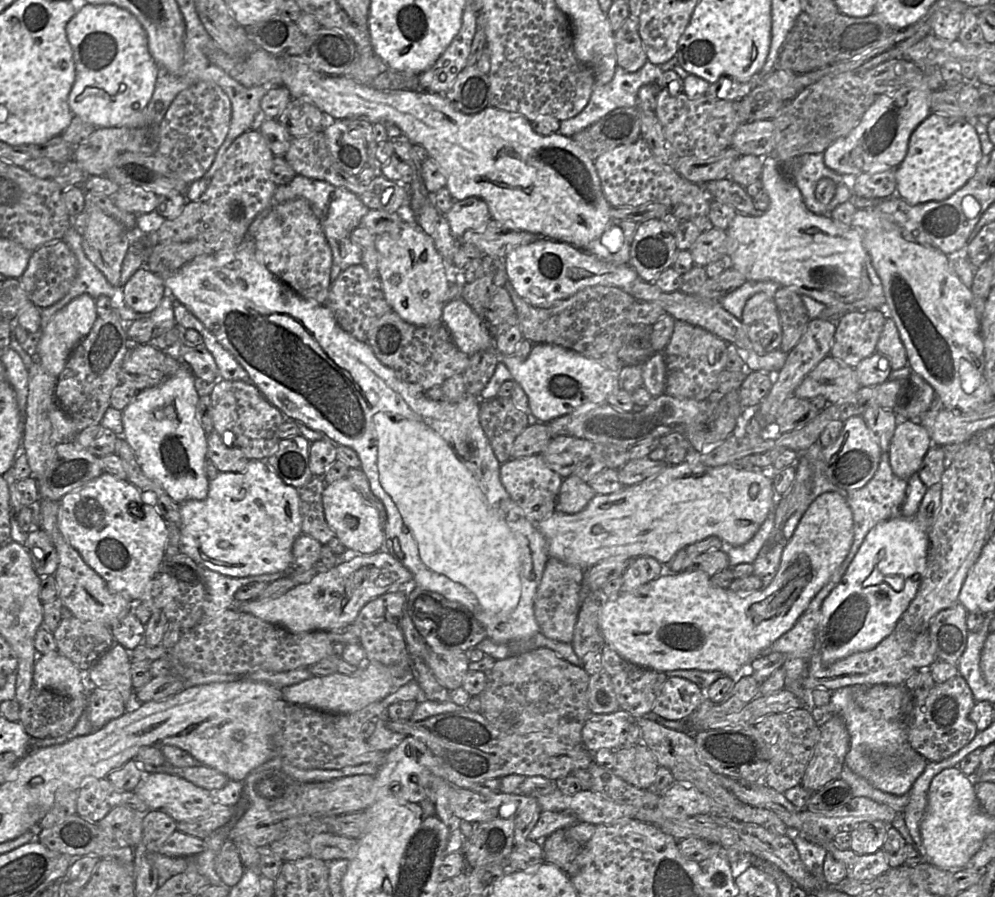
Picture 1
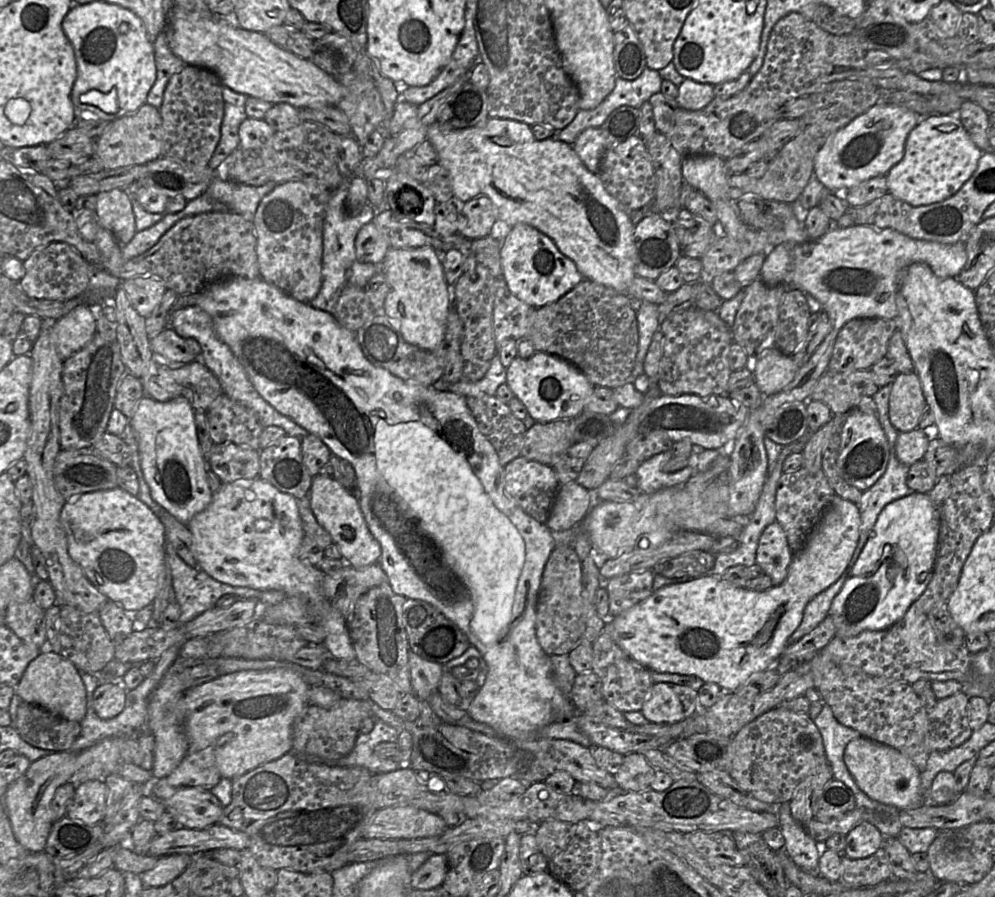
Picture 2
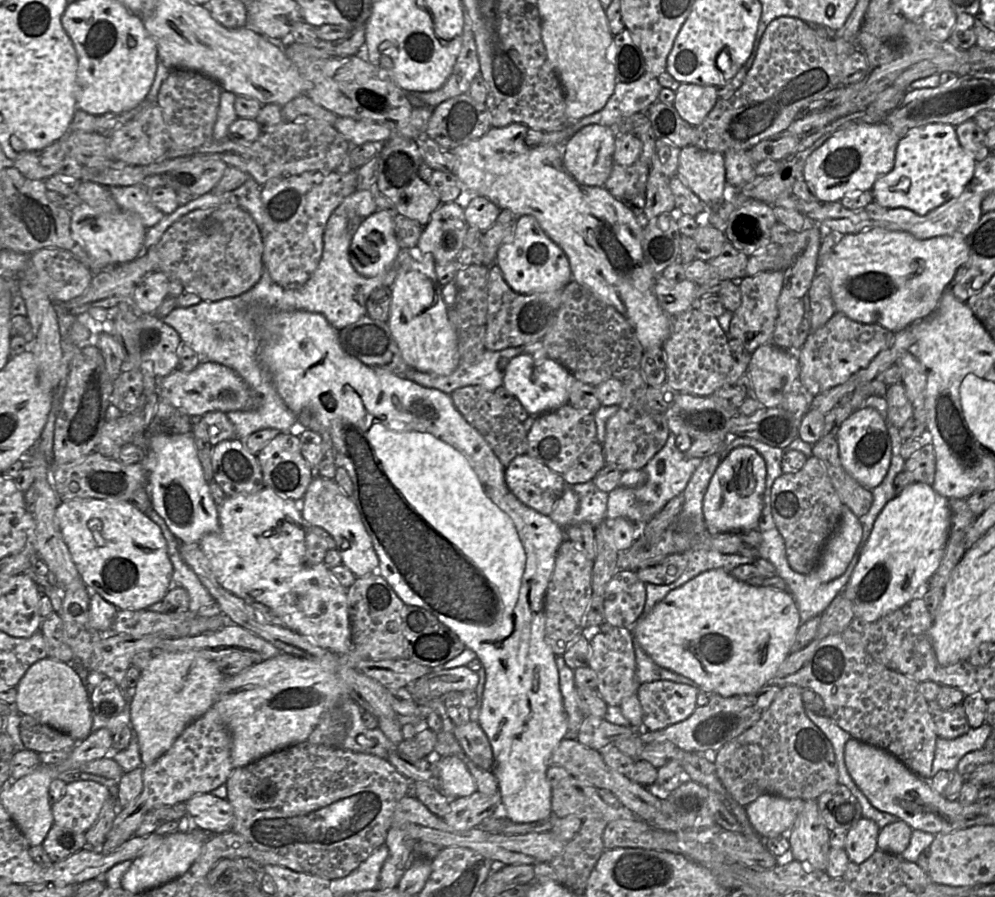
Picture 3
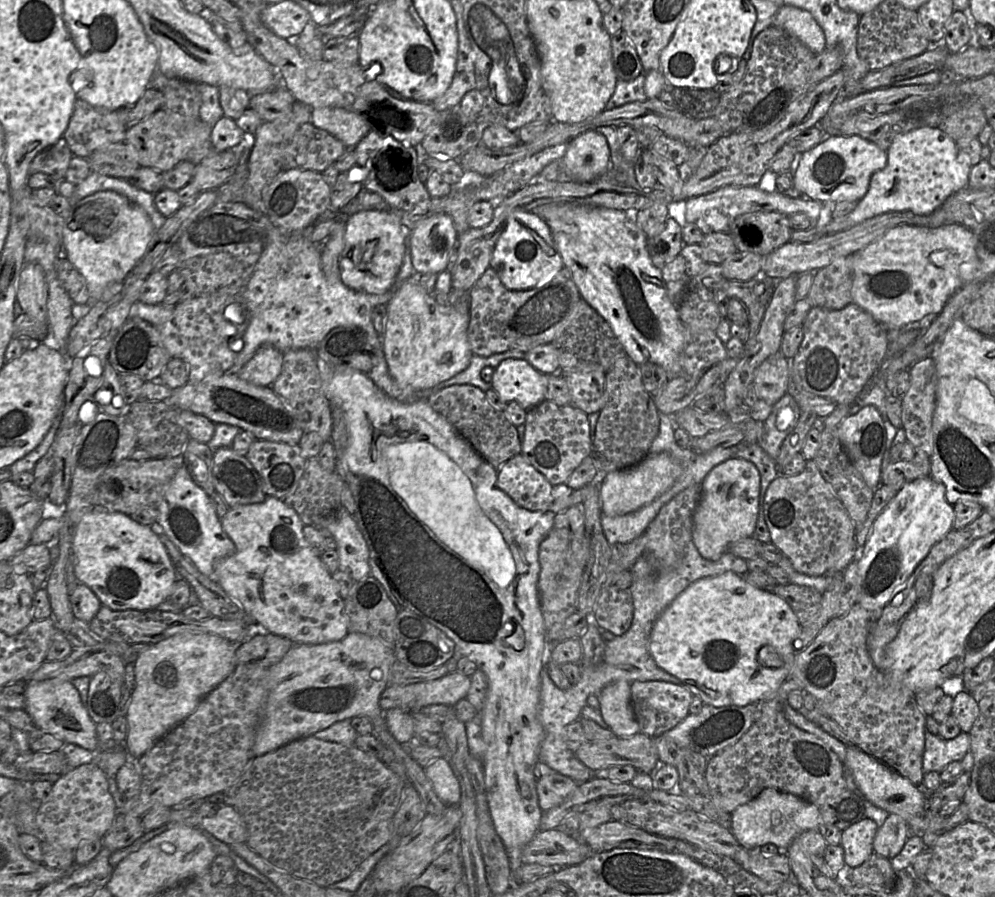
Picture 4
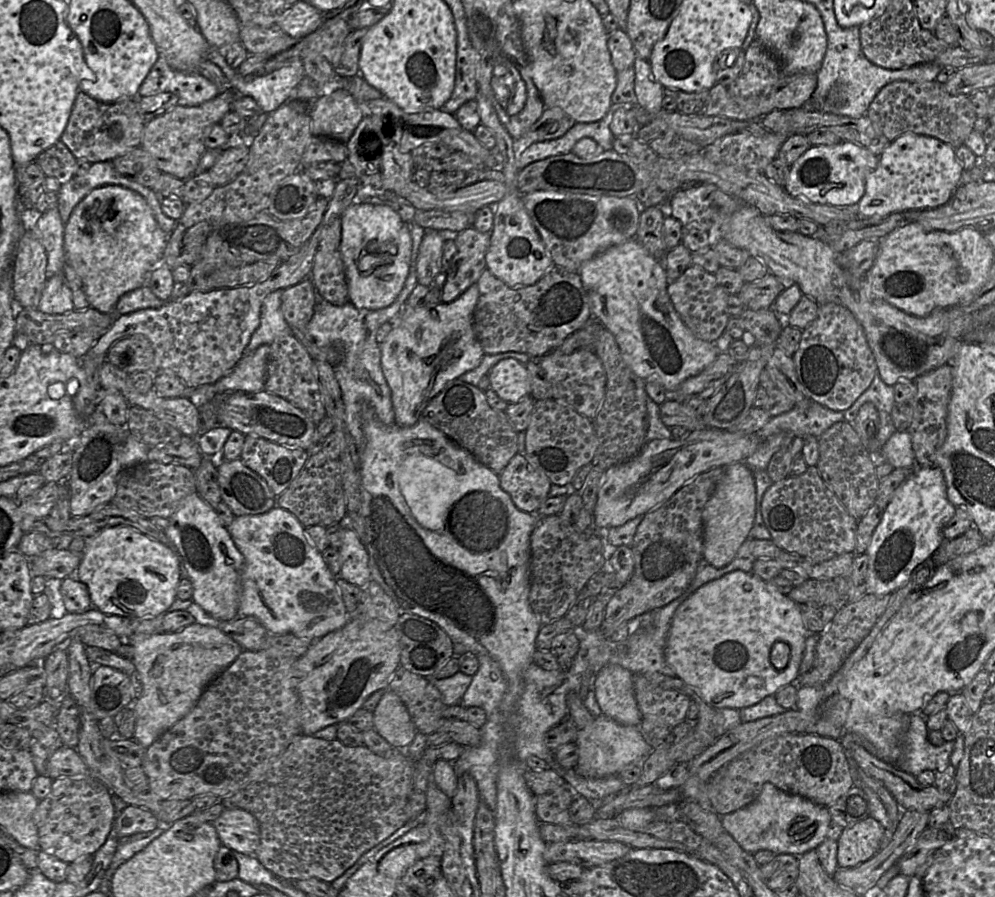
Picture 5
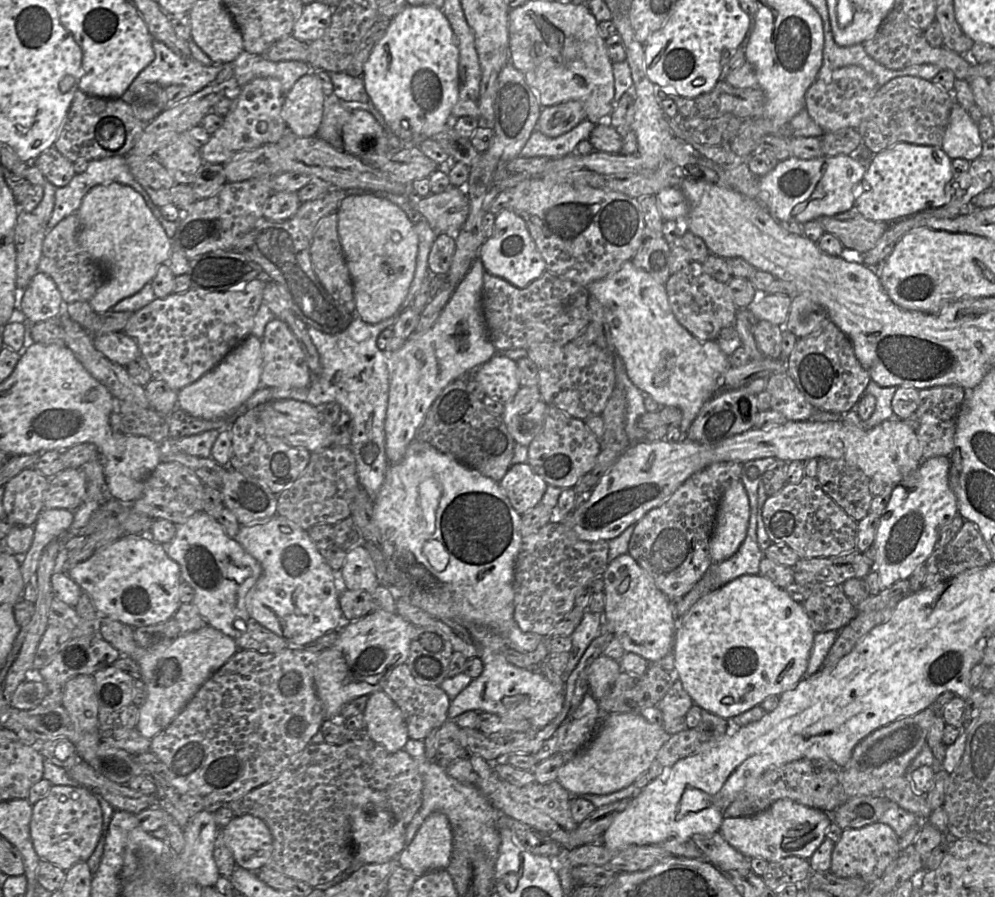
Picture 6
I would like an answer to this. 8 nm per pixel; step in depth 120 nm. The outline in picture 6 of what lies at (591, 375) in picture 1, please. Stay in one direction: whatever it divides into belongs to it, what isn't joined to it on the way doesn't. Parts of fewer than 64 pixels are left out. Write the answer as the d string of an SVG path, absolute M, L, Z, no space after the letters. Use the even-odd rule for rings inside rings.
M494 355L477 368L473 379L481 385L486 396L502 403L513 399L521 387L516 362L503 355Z

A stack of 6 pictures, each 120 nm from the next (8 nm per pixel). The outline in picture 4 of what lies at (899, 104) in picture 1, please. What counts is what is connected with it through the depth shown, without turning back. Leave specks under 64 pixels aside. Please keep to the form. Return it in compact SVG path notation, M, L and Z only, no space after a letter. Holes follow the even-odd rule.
M860 136L826 137L800 156L794 184L802 197L819 202L860 201L868 192L872 175L886 167L887 158L887 151Z

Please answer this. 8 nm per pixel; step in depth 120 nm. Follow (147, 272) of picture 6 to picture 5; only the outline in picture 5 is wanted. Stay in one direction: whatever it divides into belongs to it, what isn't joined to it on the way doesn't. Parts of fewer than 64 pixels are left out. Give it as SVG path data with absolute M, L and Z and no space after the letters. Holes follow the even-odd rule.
M119 185L93 189L76 205L64 225L65 261L80 277L90 307L102 313L114 314L118 300L124 294L146 284L151 271L161 264L167 243L168 234L160 228L146 199Z

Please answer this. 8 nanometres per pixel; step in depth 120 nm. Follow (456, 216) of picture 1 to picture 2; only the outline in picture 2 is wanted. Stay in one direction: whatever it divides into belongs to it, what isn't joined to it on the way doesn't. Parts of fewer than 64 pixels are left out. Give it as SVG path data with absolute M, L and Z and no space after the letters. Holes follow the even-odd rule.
M479 196L466 202L456 200L456 205L465 217L465 226L458 234L471 240L489 236L498 219L497 210L488 197Z

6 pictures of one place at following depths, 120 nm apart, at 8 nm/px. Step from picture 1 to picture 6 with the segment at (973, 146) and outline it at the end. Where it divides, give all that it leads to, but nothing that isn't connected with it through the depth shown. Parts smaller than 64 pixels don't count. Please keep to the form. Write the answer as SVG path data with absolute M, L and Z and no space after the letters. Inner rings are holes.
M898 142L873 156L863 176L869 190L856 193L855 207L869 220L892 223L916 215L926 209L939 208L950 202L954 188L952 159L942 148Z

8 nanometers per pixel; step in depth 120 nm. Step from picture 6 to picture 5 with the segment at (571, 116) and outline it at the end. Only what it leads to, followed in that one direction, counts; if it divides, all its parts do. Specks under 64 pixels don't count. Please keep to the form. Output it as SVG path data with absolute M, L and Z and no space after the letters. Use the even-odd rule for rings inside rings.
M545 108L541 117L520 138L514 140L516 165L531 144L563 136L576 122L560 108Z

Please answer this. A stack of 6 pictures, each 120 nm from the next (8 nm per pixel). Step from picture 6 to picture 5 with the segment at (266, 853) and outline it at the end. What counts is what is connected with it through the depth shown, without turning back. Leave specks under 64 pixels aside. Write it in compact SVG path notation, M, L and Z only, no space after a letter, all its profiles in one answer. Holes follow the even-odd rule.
M225 808L212 822L221 844L232 851L255 855L260 845L260 824L256 817L244 809Z

